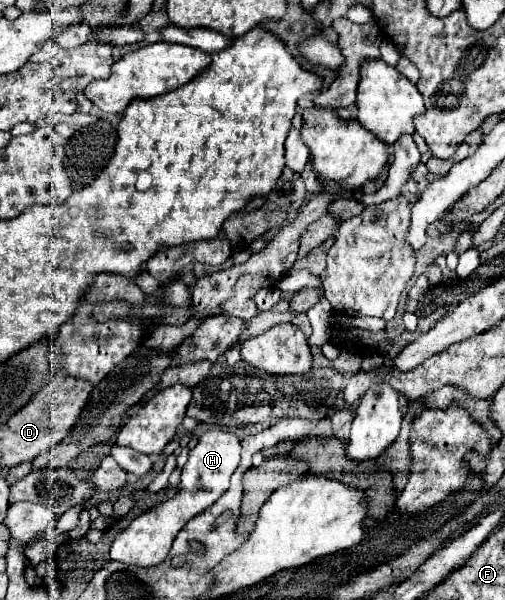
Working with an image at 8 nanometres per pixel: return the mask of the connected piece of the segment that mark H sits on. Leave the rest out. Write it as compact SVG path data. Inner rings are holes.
M212 429L206 431L194 449L190 449L188 461L182 469L182 489L168 499L158 503L156 507L148 509L146 513L138 515L112 543L110 547L110 559L130 563L130 565L140 565L140 567L150 567L158 565L166 559L172 541L176 533L198 513L202 513L206 507L210 507L220 495L228 489L230 477L236 471L240 463L240 439L222 429Z

